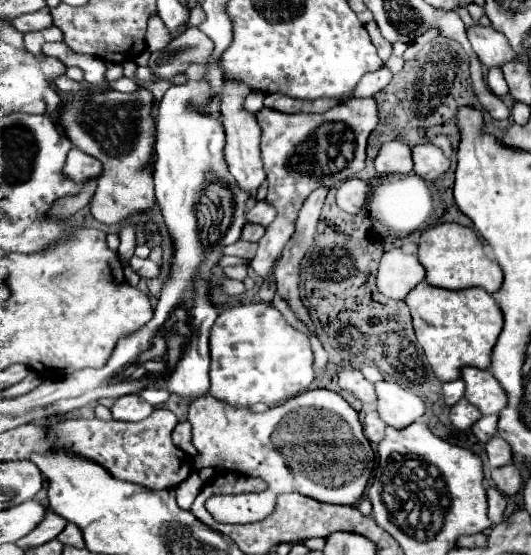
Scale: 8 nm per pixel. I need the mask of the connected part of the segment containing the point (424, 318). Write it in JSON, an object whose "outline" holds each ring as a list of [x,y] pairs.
{"outline":[[[423,281],[405,297],[405,303],[411,309],[417,341],[439,381],[461,379],[461,369],[467,365],[477,369],[491,367],[491,351],[503,329],[503,313],[489,293],[483,289],[453,293]]]}

